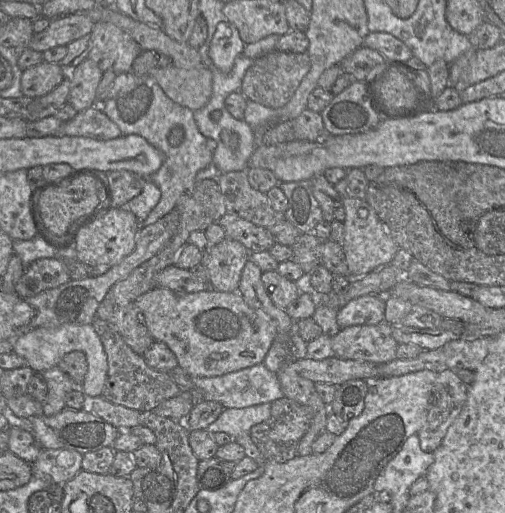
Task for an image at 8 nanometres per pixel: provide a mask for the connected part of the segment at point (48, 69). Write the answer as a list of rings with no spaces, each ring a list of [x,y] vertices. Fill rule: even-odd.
[[[41,62],[22,73],[21,90],[28,97],[41,97],[55,89],[65,78],[57,63]]]

